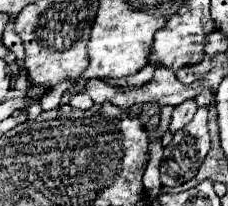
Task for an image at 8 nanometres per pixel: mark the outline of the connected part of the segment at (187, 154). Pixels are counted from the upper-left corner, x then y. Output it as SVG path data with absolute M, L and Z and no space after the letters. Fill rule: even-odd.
M199 106L193 120L175 132L173 142L165 146L161 160L161 184L175 188L191 178L195 178L203 158L209 152L209 132L207 132L207 106Z

